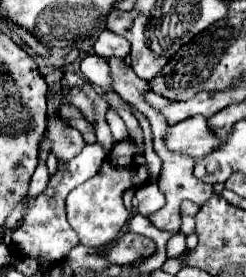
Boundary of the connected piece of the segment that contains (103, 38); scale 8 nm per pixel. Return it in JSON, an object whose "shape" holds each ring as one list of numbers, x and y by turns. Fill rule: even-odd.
{"shape":[[104,28,94,42,94,50,98,56,104,56,104,58,110,58,110,56,126,58,130,52,130,44,124,36,118,36,114,32,108,32,108,28]]}

